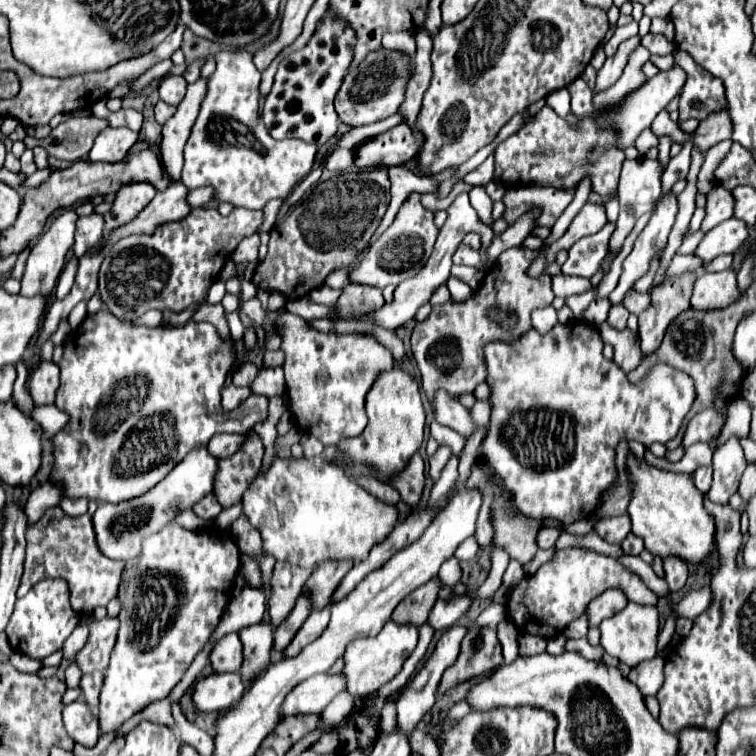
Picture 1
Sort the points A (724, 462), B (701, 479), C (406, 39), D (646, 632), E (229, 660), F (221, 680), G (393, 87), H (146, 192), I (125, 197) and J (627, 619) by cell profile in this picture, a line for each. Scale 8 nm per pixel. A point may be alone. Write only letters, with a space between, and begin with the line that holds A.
A
B
C
D J
E
F
G
H I

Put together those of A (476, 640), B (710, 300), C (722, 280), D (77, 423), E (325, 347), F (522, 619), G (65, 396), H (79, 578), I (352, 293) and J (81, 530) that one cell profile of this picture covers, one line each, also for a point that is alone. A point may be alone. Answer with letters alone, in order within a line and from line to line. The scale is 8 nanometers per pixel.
A
B C
D G
E
F
H J
I

